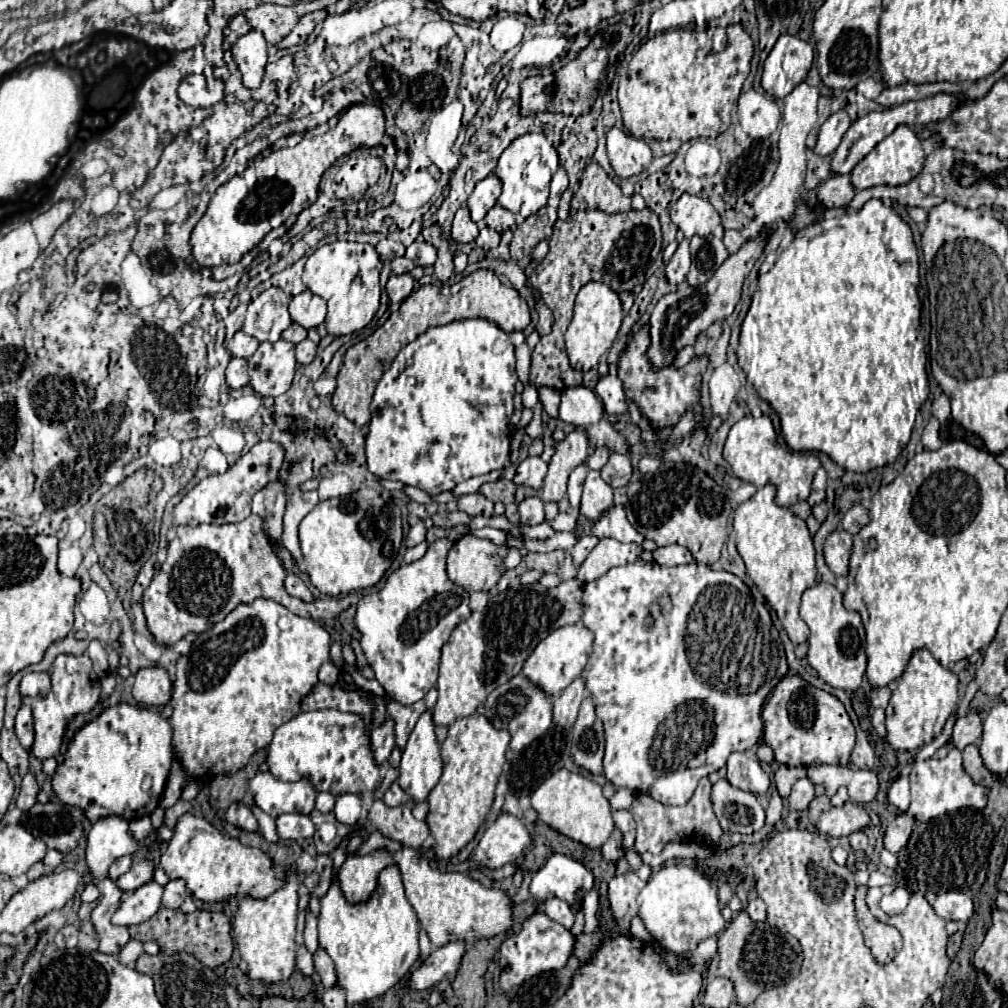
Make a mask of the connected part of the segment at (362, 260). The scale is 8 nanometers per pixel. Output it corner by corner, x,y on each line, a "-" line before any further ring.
337,240
333,244
325,244
317,248
305,264
303,272
303,282
305,286
321,296
327,302
327,318
325,326
331,336
343,336
351,334
355,330
365,328
377,308
379,308
379,272
381,272
381,260
379,254
371,244
359,244
359,242
349,242
349,240

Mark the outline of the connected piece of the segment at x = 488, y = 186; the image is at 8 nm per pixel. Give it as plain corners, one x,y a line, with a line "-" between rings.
489,174
485,180
475,184
475,190
469,196
469,200
467,200
473,222
483,220
485,214
497,204
501,188
503,188
503,184
501,184
501,180
495,174

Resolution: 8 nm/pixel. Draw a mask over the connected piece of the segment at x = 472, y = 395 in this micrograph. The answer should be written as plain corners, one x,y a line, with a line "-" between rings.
459,320
459,322
451,322
445,326
435,326
429,328
425,334
421,334
417,340
409,342
393,360
391,368
383,374
383,378
379,380
377,388
375,388
375,396
371,402
371,424
369,424
369,434
367,434
367,466
369,470
383,478
383,480
399,480
407,486
415,486
421,488
429,494
441,494
447,490
453,490
459,482
469,480
473,476
481,476
487,474
491,470
499,470
509,462
509,442
511,442
511,428
509,428
509,420
513,416
513,394
515,394
515,382
517,382
517,372
515,372
515,354
513,354
513,344
509,342
509,336
495,326
489,320

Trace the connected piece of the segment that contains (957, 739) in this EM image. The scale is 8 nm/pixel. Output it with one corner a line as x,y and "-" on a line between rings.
969,710
967,716
959,718
953,728
953,746
963,750
969,744
975,744
983,732
983,718
979,710

